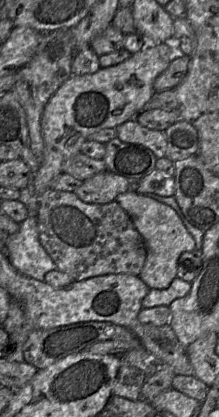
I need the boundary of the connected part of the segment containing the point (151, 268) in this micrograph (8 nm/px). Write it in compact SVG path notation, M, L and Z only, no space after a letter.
M137 191L119 194L115 201L127 212L141 234L147 250L145 264L138 275L150 289L165 289L177 277L177 267L183 252L195 249L195 240L170 206Z

